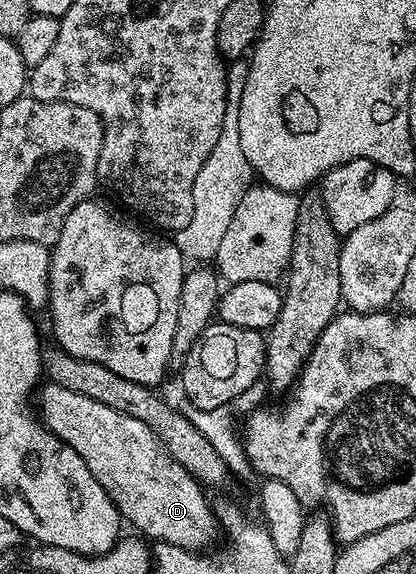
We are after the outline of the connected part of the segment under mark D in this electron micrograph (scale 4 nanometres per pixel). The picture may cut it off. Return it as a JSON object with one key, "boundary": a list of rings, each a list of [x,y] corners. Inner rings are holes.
{"boundary":[[[50,384],[47,385],[47,387],[47,390],[42,394],[42,414],[40,410],[40,421],[42,425],[45,426],[46,429],[54,431],[54,434],[58,439],[65,442],[66,445],[71,446],[71,448],[74,449],[74,451],[80,456],[80,460],[84,460],[86,462],[86,466],[92,472],[92,476],[99,482],[99,484],[101,484],[102,493],[107,494],[107,496],[114,501],[114,505],[118,508],[119,515],[121,515],[121,517],[125,519],[129,525],[131,522],[131,524],[139,530],[135,530],[139,535],[147,536],[146,534],[151,534],[152,537],[158,538],[154,540],[157,540],[159,543],[168,546],[182,546],[186,550],[193,550],[195,552],[205,551],[205,546],[213,544],[214,537],[218,534],[216,528],[219,530],[220,518],[216,513],[216,510],[214,514],[213,508],[209,506],[210,502],[206,499],[205,494],[207,491],[203,489],[196,479],[190,476],[190,473],[187,472],[187,470],[182,469],[179,462],[174,462],[172,460],[172,456],[166,452],[164,447],[158,445],[156,436],[150,431],[148,424],[134,422],[132,420],[132,416],[120,414],[118,411],[108,408],[107,406],[101,406],[99,402],[94,402],[91,398],[85,398],[84,396],[80,396],[71,390],[64,390],[61,386]]]}

